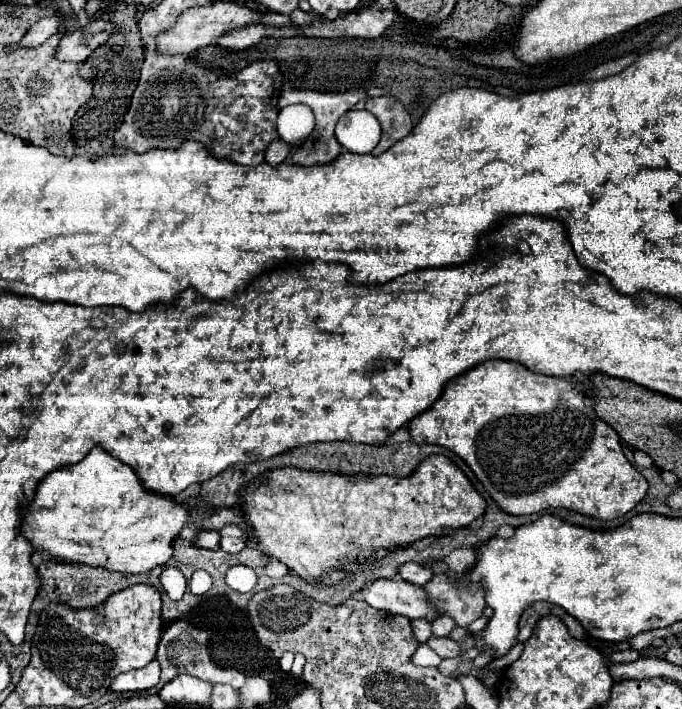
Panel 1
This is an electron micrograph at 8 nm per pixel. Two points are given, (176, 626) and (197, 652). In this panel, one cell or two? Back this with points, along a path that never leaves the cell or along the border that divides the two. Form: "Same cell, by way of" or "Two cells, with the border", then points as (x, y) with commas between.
Same cell, by way of (185, 633)

